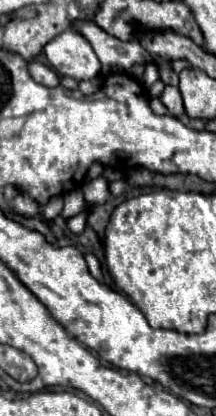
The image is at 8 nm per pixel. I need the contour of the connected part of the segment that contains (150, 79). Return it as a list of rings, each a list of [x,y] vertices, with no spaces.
[[[150,63],[150,65],[146,65],[146,73],[144,73],[144,77],[142,77],[142,85],[149,89],[160,79],[160,65],[158,63]]]

